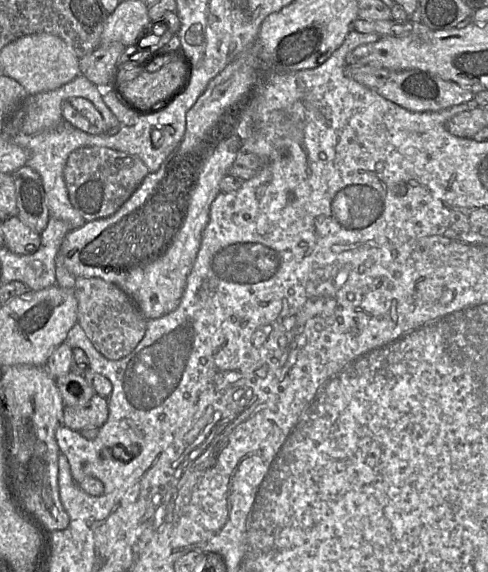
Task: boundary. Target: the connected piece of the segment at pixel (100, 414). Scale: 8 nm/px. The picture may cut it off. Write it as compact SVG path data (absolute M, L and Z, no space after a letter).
M96 393L84 406L65 406L63 424L80 432L87 426L100 428L107 421L108 415L108 398Z

